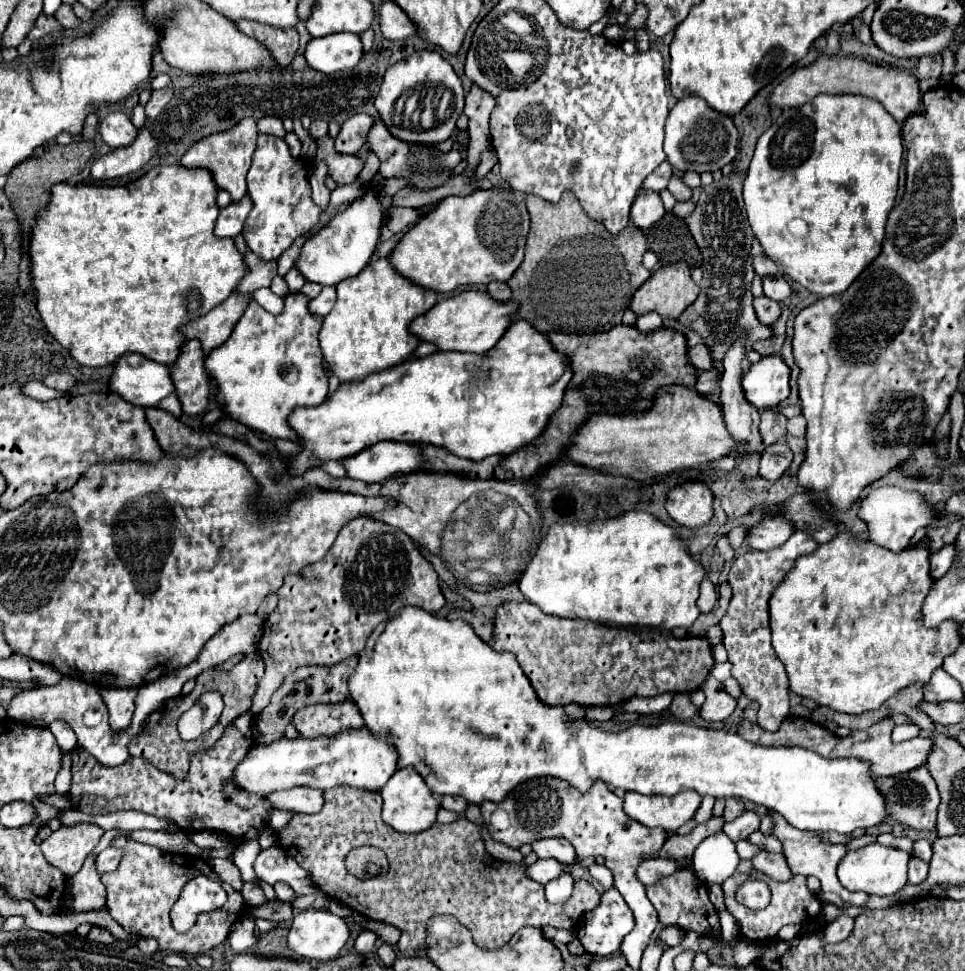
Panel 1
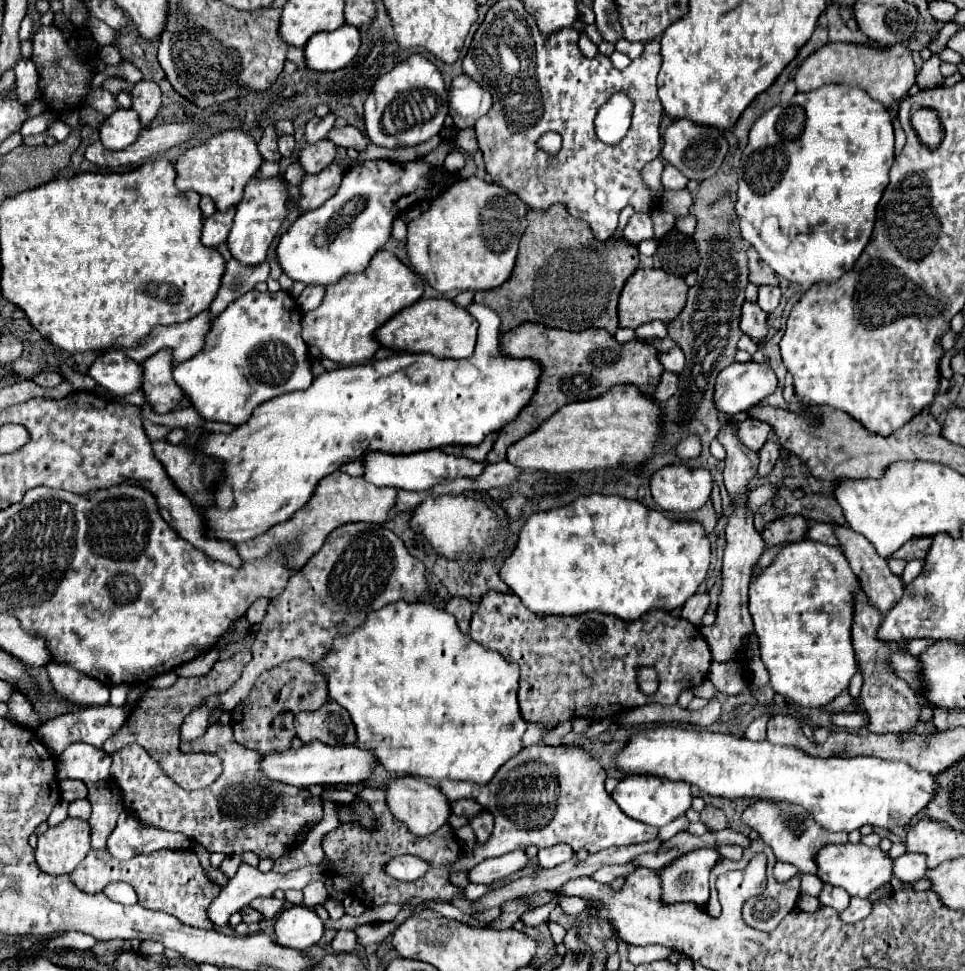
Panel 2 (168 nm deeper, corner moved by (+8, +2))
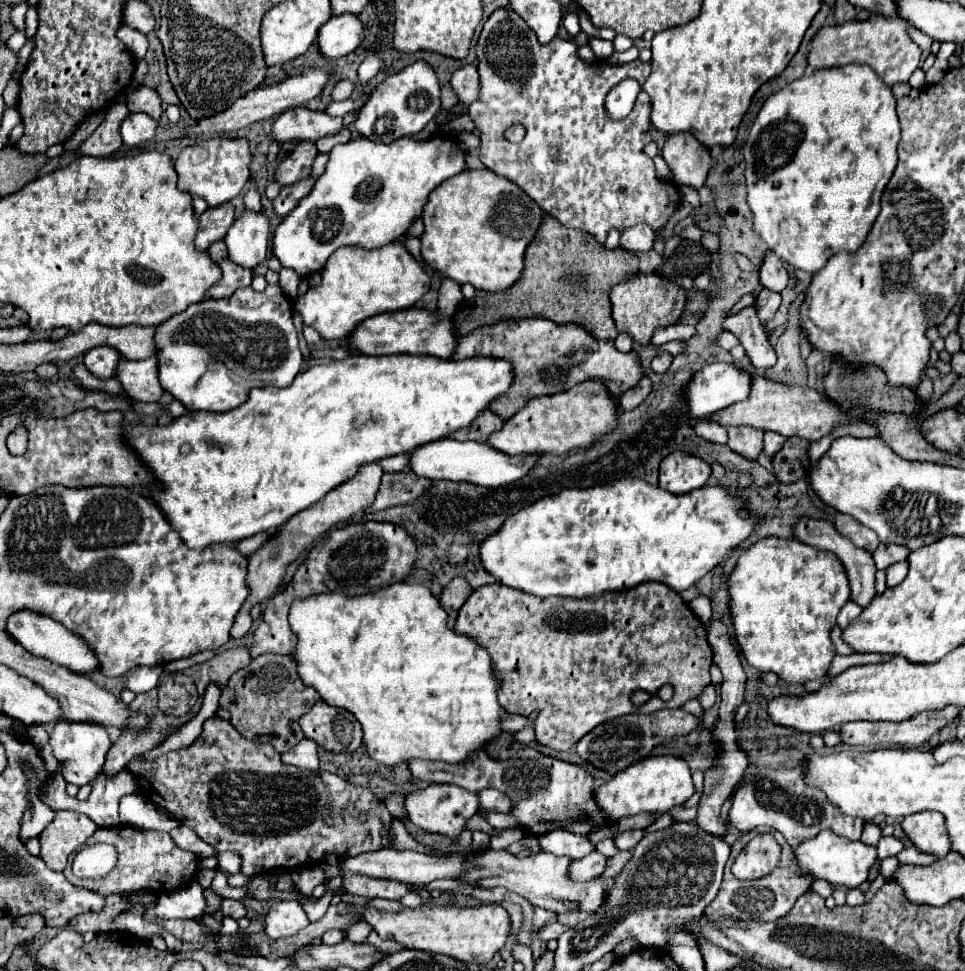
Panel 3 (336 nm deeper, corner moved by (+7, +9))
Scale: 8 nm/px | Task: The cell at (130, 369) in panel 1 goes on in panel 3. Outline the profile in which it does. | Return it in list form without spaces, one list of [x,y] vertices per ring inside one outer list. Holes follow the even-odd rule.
[[[97,346],[85,354],[83,364],[93,376],[107,380],[107,378],[115,376],[115,368],[117,368],[119,358],[121,356],[117,354],[117,350],[109,348],[109,346]]]

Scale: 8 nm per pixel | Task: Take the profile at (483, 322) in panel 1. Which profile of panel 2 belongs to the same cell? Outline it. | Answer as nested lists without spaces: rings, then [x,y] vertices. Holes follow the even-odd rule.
[[[420,299],[412,307],[406,307],[396,317],[392,317],[392,321],[388,321],[384,329],[376,333],[376,339],[382,347],[392,347],[398,351],[432,353],[436,357],[462,359],[474,353],[476,335],[478,325],[464,307],[458,307],[450,299]]]

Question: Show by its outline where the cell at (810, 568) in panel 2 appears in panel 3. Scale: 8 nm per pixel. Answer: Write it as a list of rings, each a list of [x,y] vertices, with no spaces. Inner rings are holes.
[[[769,536],[755,542],[739,556],[733,572],[727,578],[727,592],[735,640],[745,660],[753,668],[761,672],[773,672],[787,684],[803,684],[807,680],[819,680],[827,676],[827,668],[837,654],[833,642],[829,642],[829,634],[835,626],[841,606],[845,600],[849,600],[847,574],[837,556],[827,550],[807,546],[799,540]]]

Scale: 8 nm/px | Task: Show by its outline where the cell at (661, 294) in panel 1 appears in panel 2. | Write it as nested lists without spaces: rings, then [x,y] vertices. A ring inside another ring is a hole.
[[[638,269],[624,285],[620,303],[618,303],[618,317],[620,317],[620,327],[632,327],[636,329],[642,323],[660,319],[660,321],[672,321],[684,307],[686,303],[686,293],[688,285],[684,283],[682,277],[666,273],[664,269]]]

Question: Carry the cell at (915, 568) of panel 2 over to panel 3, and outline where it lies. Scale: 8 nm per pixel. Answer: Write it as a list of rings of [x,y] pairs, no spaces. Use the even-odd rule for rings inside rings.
[[[897,562],[897,564],[889,566],[889,570],[885,570],[885,572],[887,572],[887,582],[889,582],[889,586],[893,588],[893,586],[901,584],[901,582],[905,580],[905,574],[907,574],[907,570],[909,570],[907,562]]]

